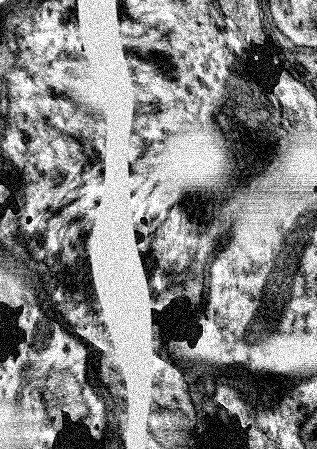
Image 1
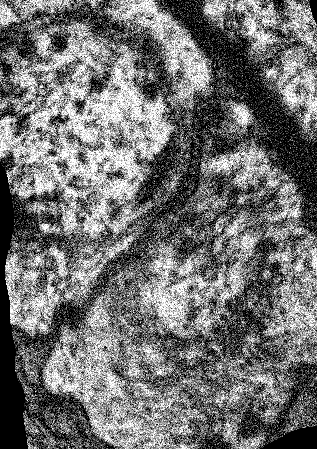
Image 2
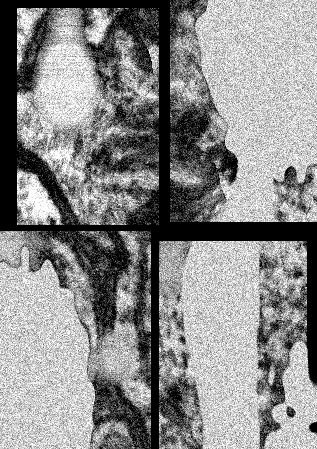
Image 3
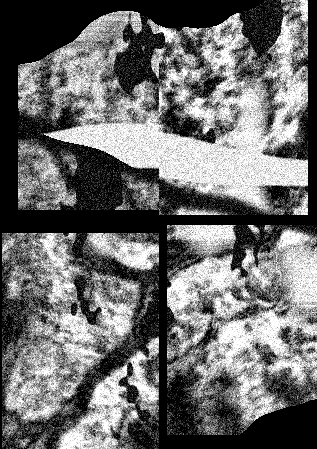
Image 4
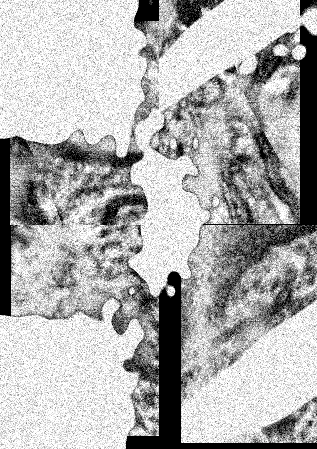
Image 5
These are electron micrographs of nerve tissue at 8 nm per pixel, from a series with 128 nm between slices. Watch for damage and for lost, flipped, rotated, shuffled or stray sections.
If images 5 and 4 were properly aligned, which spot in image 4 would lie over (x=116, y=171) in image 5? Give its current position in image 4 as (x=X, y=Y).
(x=57, y=282)

